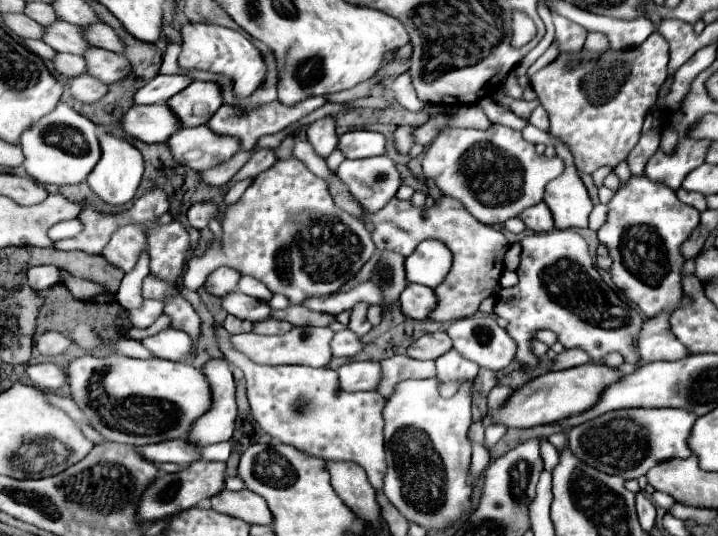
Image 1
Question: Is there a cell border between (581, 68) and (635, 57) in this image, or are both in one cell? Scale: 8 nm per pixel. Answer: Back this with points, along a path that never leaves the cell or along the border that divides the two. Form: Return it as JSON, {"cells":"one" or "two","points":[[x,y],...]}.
{"cells":"one","points":[[608,61]]}

